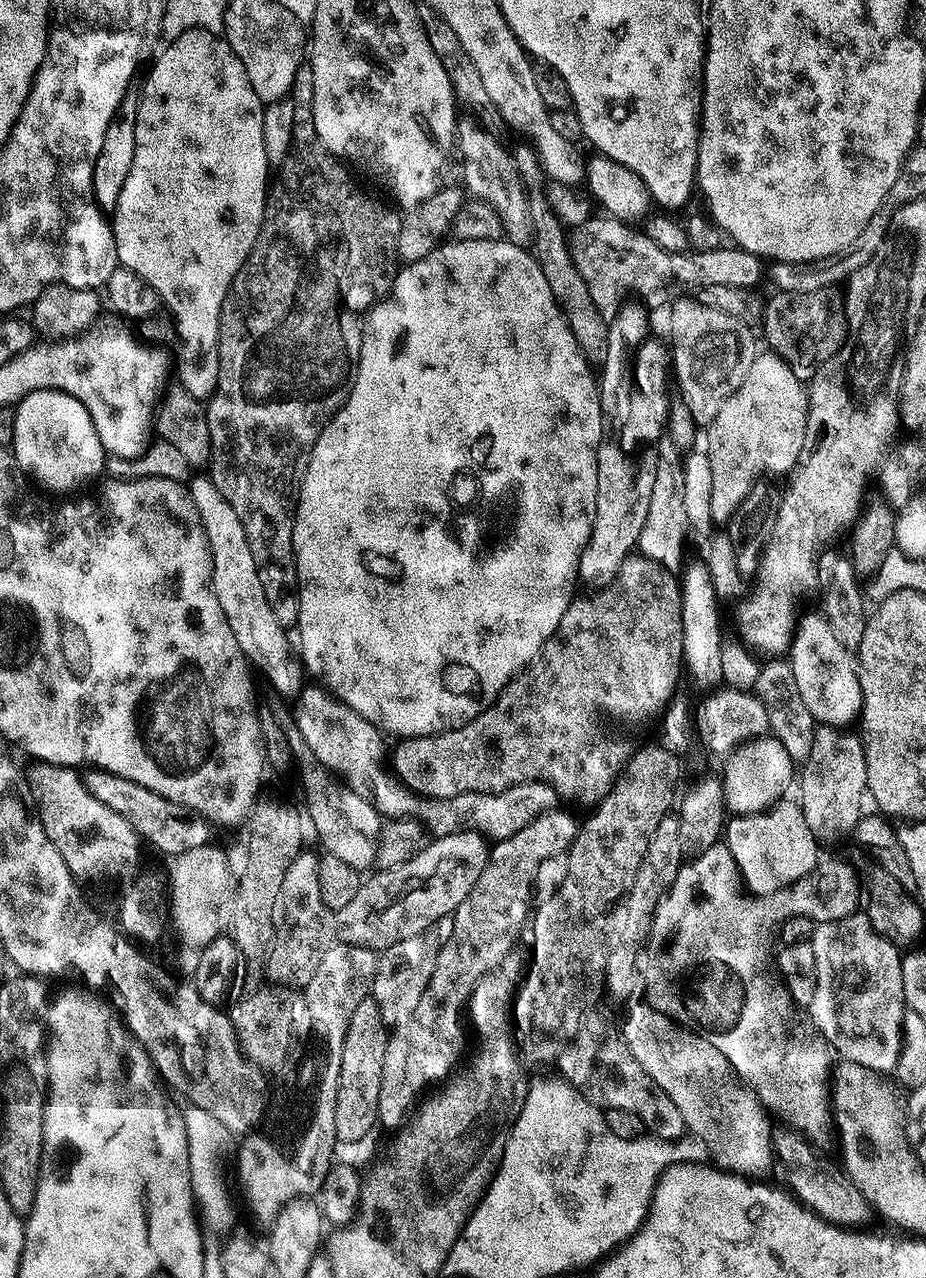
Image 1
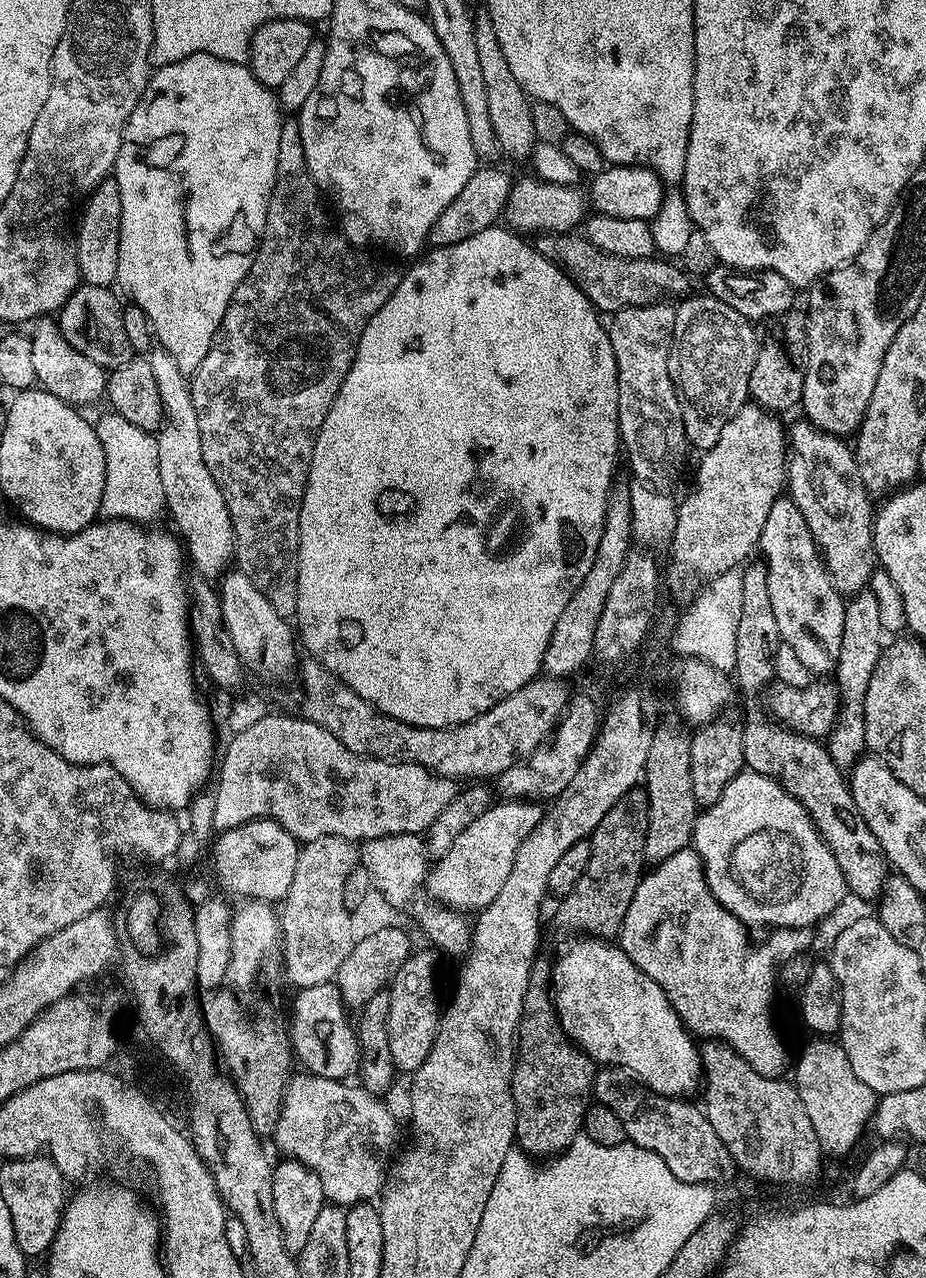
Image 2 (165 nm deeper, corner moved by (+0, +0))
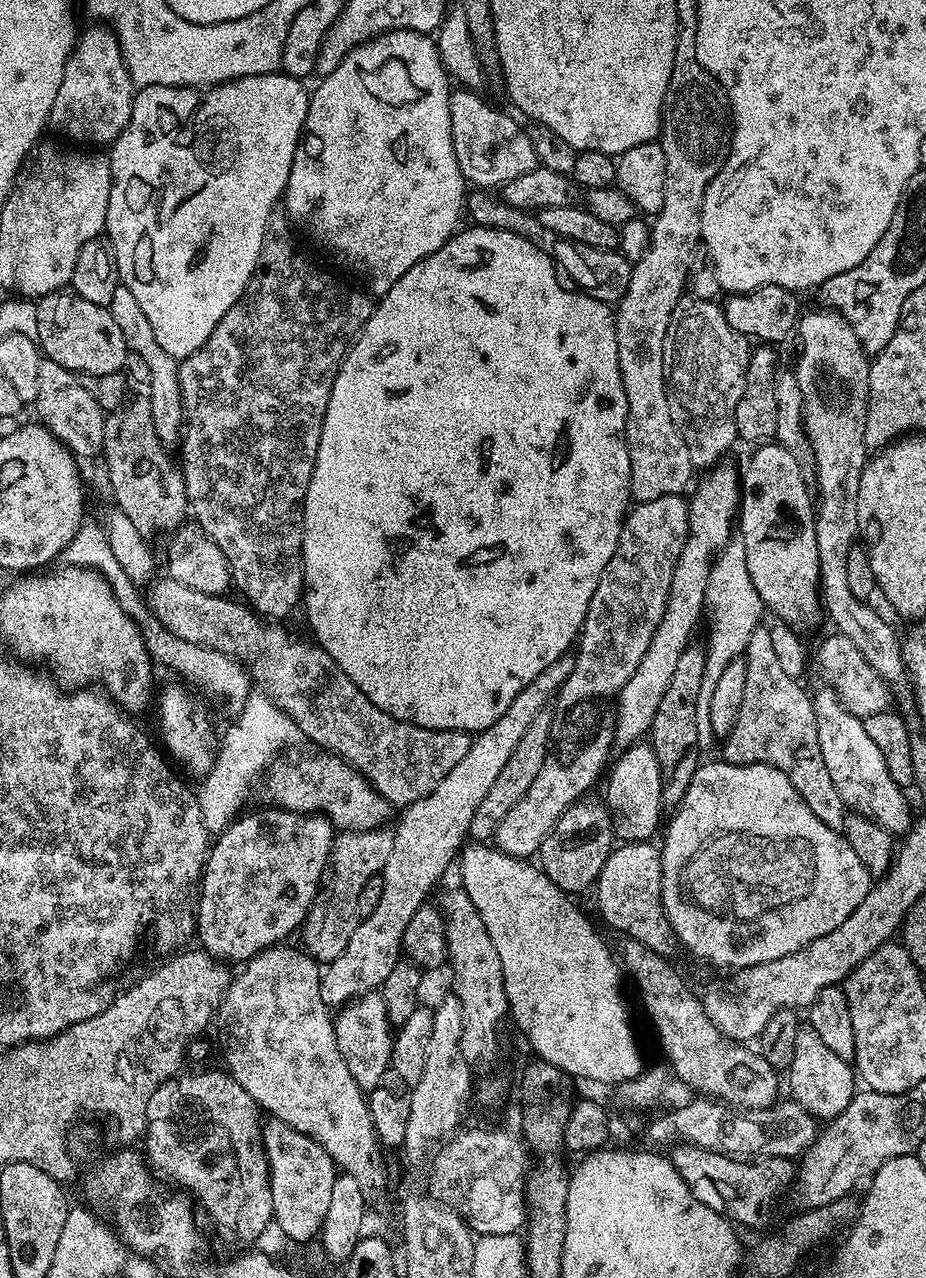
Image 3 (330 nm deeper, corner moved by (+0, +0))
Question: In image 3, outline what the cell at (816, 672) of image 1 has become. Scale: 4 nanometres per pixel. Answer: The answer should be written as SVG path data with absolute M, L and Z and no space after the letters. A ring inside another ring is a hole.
M764 442L750 458L741 477L740 507L738 509L738 540L744 543L742 553L750 572L754 589L765 609L776 615L782 624L797 630L805 630L816 619L821 619L820 570L818 568L818 538L816 537L816 514L814 496L804 478L803 464L779 442Z

